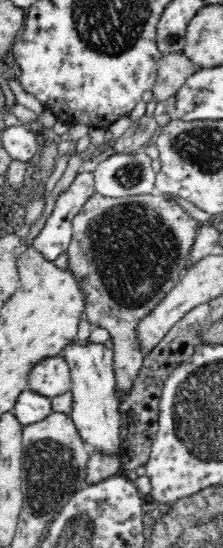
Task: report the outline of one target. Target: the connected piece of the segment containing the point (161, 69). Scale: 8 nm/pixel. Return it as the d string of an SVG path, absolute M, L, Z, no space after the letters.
M182 53L164 55L158 60L158 72L154 82L154 98L165 101L176 95L186 80L196 73L196 64Z

